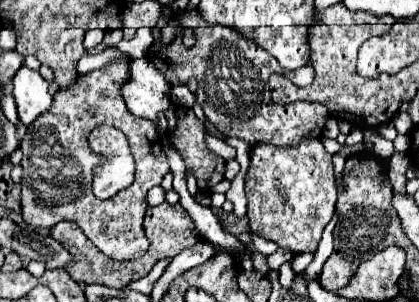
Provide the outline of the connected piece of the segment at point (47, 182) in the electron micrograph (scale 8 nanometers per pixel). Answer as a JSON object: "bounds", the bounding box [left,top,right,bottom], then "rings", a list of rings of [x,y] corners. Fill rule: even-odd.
{"bounds":[21,64,169,260],"rings":[[[109,64],[101,70],[79,76],[67,90],[53,94],[49,114],[41,114],[21,142],[23,150],[23,176],[21,176],[21,208],[23,218],[33,228],[53,228],[57,222],[75,222],[85,236],[113,260],[135,260],[149,250],[149,240],[143,232],[143,216],[147,212],[149,188],[161,184],[169,170],[167,158],[161,154],[161,138],[155,126],[133,116],[121,94],[119,86],[127,80],[127,64]],[[97,124],[113,125],[129,136],[131,154],[135,158],[135,180],[129,188],[117,192],[107,200],[99,200],[91,192],[93,170],[103,160],[89,148],[89,134]]]}

